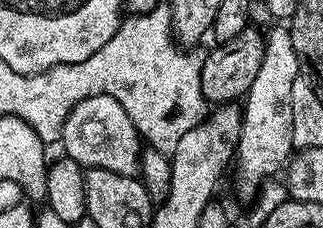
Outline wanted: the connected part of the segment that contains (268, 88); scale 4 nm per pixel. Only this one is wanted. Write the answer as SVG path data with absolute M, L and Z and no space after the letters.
M277 27L270 33L264 34L265 50L259 63L259 75L255 75L255 83L251 83L249 92L243 98L243 112L241 114L241 134L235 154L235 169L237 165L237 193L243 200L252 202L261 192L261 186L266 181L276 178L277 172L286 168L295 150L291 135L291 87L299 75L295 47L291 47L291 35L288 28Z

